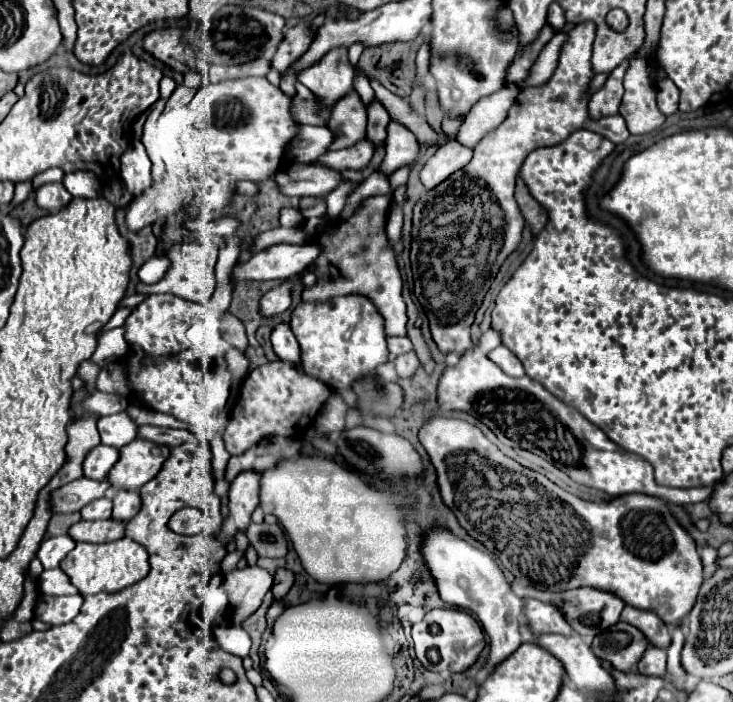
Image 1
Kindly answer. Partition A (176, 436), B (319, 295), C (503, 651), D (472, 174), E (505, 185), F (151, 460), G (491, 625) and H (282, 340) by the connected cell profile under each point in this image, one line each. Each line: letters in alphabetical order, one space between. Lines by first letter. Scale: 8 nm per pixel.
A
B
C G
D E
F
H

